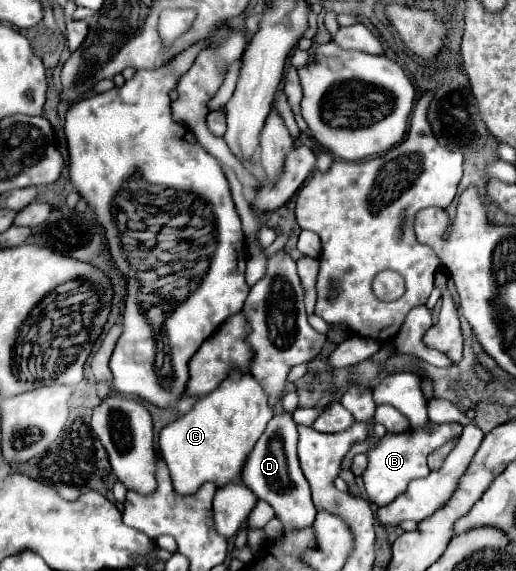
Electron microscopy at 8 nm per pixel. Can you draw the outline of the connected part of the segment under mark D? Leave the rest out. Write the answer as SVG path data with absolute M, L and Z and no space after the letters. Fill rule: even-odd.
M292 412L274 414L274 418L268 422L264 434L260 436L256 446L248 454L242 474L240 474L240 482L246 488L250 488L256 494L256 498L266 500L274 508L278 520L285 526L284 531L306 528L306 526L312 525L316 518L316 508L310 498L310 486L302 474L296 446L298 446L298 432L296 432L296 424L292 420Z

